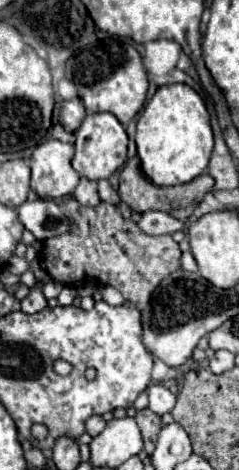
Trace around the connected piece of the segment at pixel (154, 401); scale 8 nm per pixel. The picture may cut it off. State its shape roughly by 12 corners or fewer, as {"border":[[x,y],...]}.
{"border":[[150,385],[148,409],[170,413],[176,397],[164,385]]}

